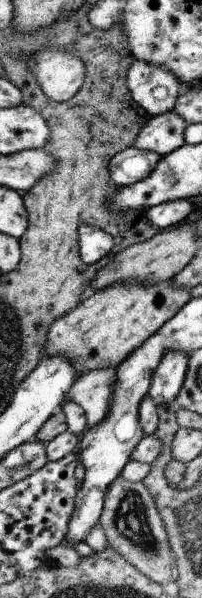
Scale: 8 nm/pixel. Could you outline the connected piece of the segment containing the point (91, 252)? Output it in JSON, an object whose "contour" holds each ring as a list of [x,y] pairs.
{"contour":[[[81,227],[81,258],[87,265],[102,261],[113,247],[114,240],[108,229]]]}

